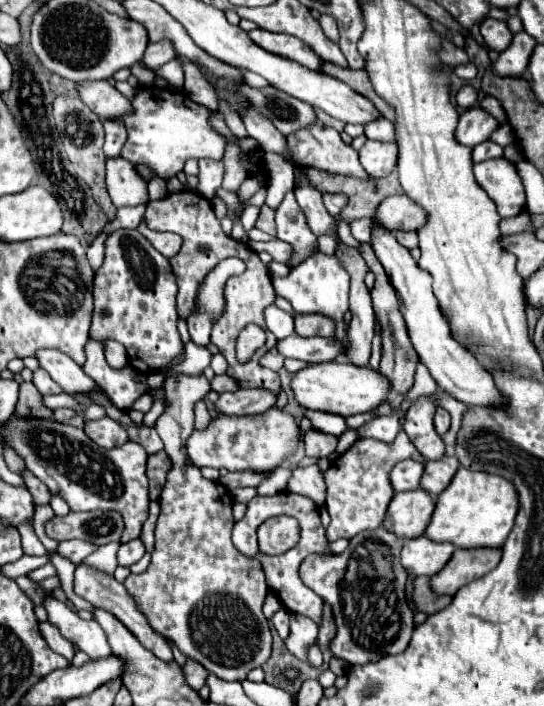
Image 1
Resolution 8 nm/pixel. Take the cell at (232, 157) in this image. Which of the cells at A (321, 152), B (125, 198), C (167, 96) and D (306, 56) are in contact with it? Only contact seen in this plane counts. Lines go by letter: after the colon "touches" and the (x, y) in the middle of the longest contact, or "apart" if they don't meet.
A: apart
B: apart
C: touches (224, 150)
D: apart

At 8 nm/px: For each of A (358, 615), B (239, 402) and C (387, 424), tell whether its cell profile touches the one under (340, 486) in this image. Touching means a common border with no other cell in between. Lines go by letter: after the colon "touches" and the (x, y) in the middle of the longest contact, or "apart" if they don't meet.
A: touches (363, 531)
B: apart
C: touches (380, 440)

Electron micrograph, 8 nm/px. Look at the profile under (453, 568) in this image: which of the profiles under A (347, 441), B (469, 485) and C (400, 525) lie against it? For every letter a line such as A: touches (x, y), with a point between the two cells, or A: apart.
A: apart
B: touches (478, 548)
C: apart

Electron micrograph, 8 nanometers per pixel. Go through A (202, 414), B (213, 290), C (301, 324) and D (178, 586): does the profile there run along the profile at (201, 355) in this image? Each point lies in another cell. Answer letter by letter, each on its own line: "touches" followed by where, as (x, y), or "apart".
A: apart
B: touches (197, 344)
C: apart
D: touches (184, 374)

